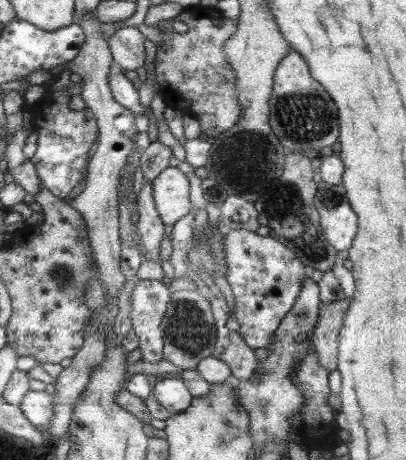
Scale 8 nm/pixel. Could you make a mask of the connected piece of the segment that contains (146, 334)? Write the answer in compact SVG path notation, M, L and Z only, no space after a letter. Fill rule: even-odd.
M138 280L131 292L131 330L138 338L143 362L155 364L163 358L164 336L160 324L171 299L167 287L155 280Z

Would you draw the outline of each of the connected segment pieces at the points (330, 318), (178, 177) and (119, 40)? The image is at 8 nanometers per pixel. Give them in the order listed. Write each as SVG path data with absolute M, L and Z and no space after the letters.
M350 299L320 302L317 324L311 332L312 347L318 360L329 372L336 369L338 334Z
M165 167L151 182L154 208L164 226L177 223L191 209L191 185L177 167Z
M137 26L117 28L107 39L112 62L119 64L123 72L137 70L145 60L143 39L144 36L137 30Z

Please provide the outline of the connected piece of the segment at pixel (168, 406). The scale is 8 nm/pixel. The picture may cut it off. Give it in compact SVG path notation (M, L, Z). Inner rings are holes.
M181 378L157 379L152 385L154 397L170 415L183 412L193 400Z

